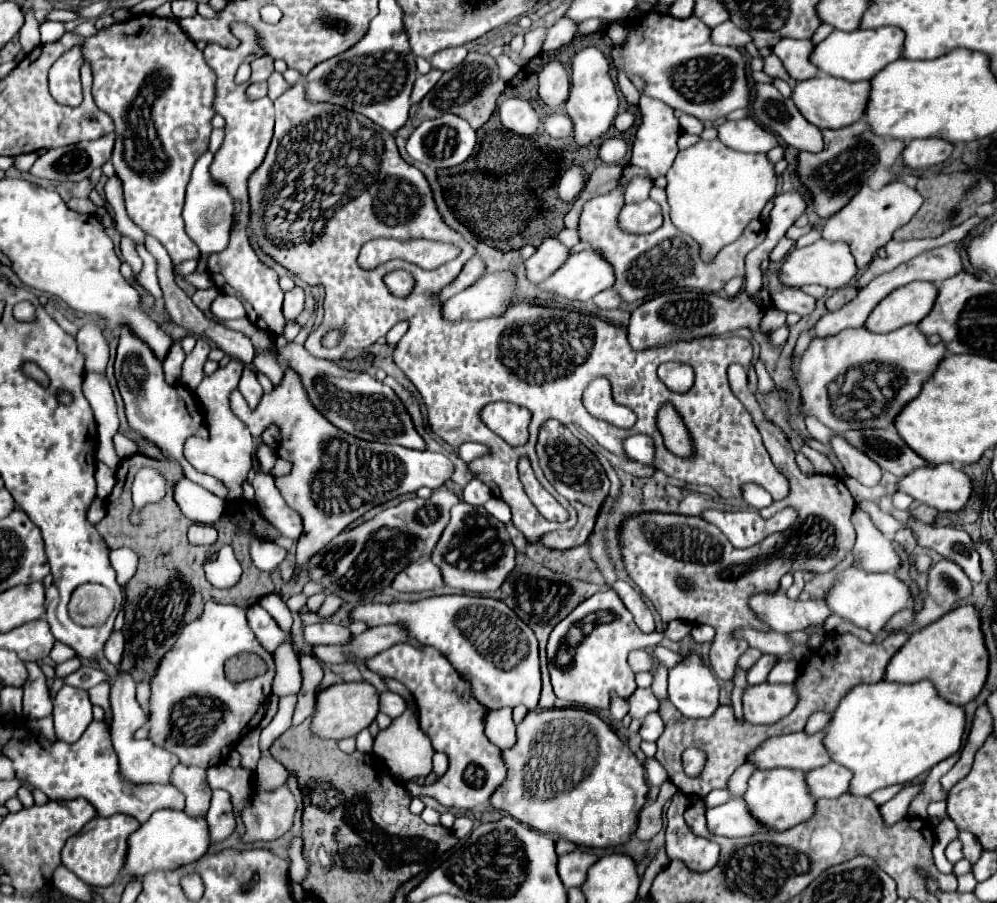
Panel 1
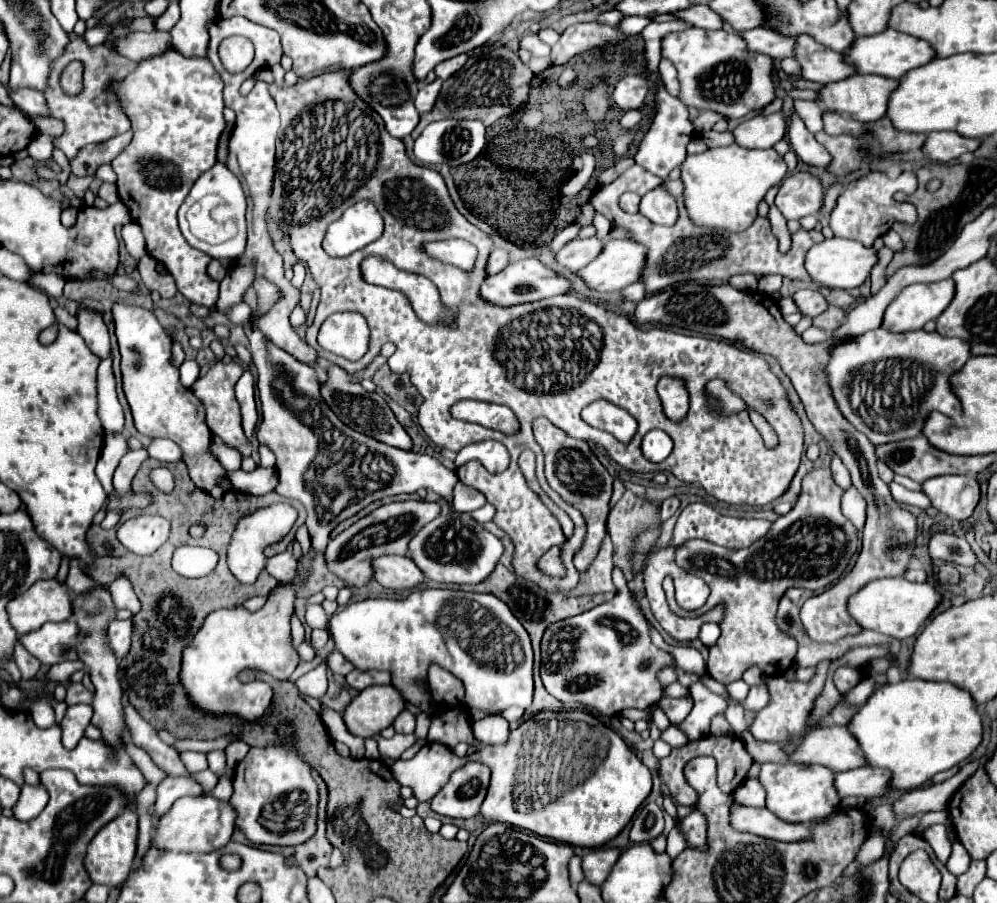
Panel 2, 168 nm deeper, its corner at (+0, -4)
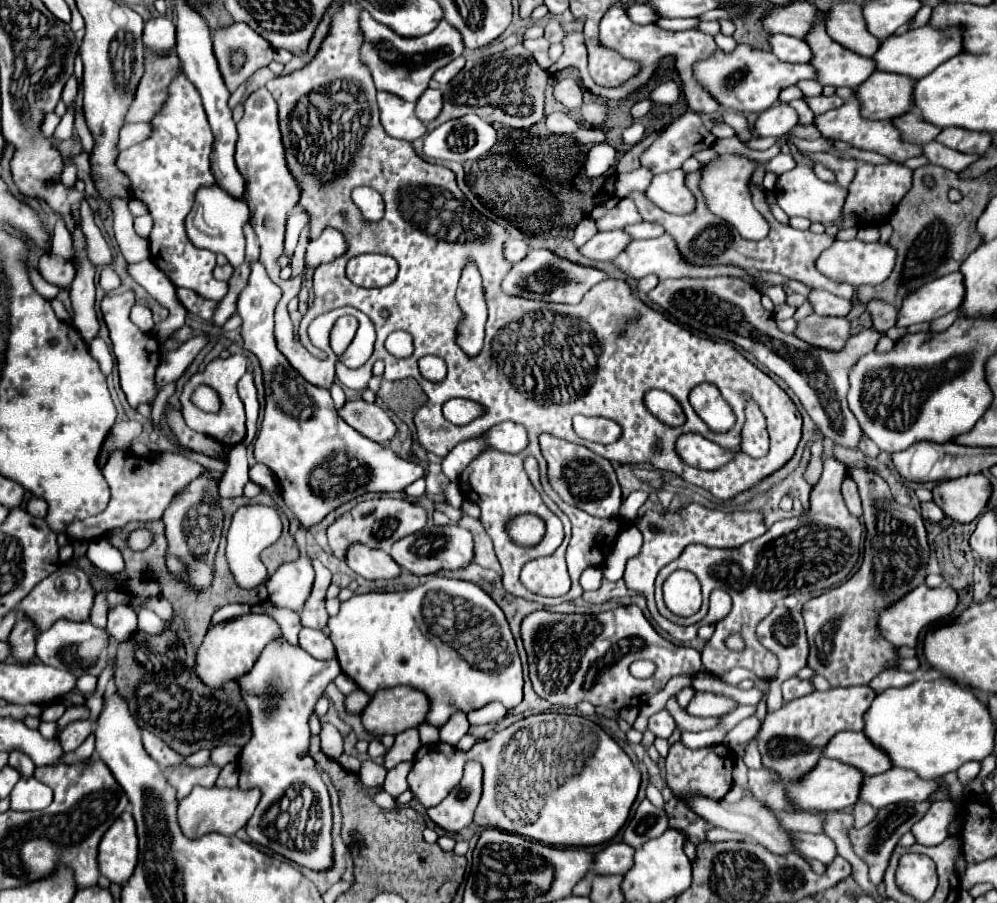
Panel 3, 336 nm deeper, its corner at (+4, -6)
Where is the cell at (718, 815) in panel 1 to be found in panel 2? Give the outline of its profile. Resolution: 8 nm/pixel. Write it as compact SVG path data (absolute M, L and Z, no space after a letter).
M737 806L729 812L729 824L733 830L757 834L779 842L797 842L809 838L807 824L787 824L773 816L767 808Z

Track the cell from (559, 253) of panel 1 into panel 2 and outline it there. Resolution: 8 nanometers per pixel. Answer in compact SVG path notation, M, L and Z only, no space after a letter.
M587 238L587 240L571 240L567 242L555 256L559 266L569 268L571 272L575 272L577 268L583 268L585 264L589 264L603 248L603 242L597 238Z

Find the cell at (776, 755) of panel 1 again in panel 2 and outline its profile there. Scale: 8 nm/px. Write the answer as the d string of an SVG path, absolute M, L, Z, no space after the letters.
M819 726L811 730L787 756L789 762L821 764L833 772L865 766L857 740L849 736L845 726Z

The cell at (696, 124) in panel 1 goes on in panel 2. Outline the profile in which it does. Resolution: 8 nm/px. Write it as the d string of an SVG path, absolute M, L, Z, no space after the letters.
M705 110L705 112L699 112L699 116L693 120L695 132L697 132L697 134L709 132L717 120L721 120L721 116L715 114L715 112L707 112L707 110Z

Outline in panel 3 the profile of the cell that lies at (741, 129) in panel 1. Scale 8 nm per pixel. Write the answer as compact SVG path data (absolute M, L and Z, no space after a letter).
M777 104L769 110L761 112L761 116L755 122L755 132L765 136L783 136L797 124L797 112L789 104Z

